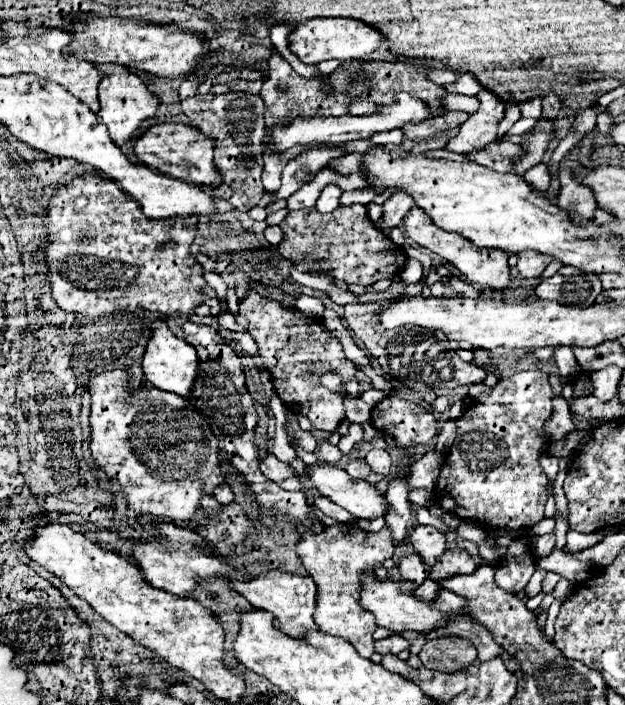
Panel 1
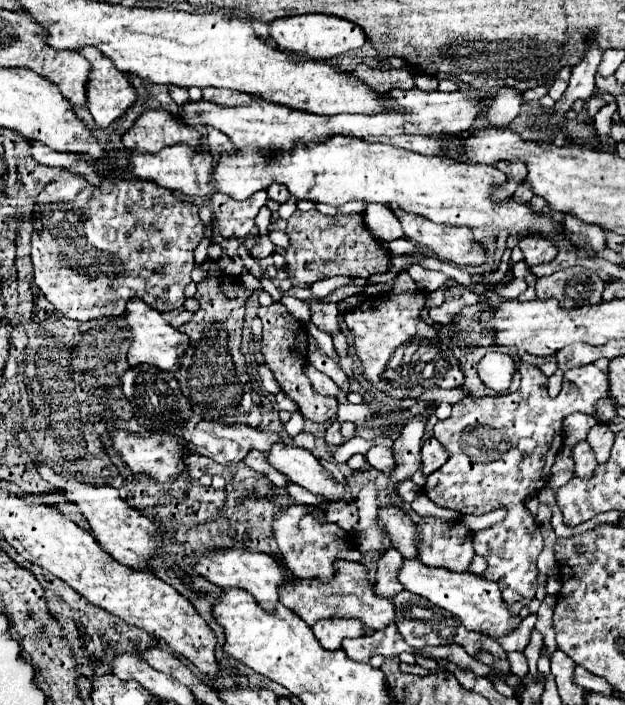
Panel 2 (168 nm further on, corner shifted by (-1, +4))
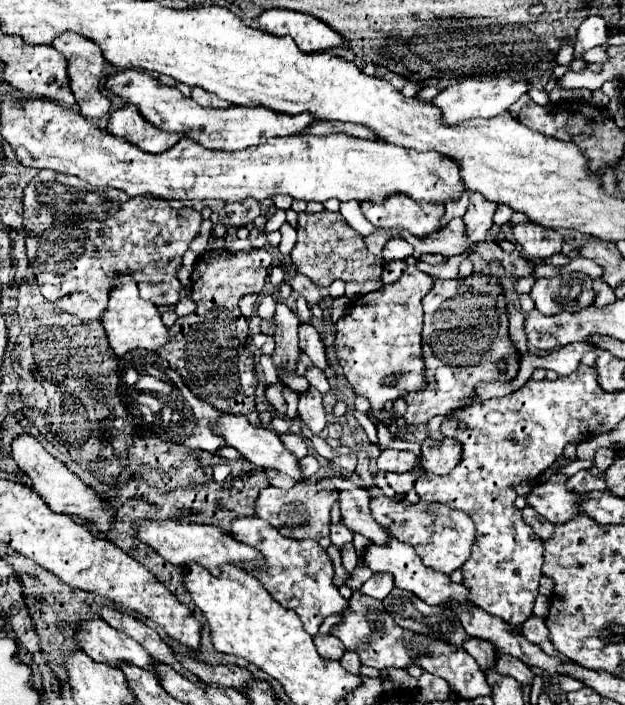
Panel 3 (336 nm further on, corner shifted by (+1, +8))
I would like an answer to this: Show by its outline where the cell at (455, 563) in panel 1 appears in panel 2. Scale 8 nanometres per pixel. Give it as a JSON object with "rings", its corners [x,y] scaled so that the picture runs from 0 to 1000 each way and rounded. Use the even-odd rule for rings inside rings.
{"rings":[[[678,732],[662,740],[672,752],[669,789],[682,803],[746,811],[758,791],[755,755],[736,738]]]}

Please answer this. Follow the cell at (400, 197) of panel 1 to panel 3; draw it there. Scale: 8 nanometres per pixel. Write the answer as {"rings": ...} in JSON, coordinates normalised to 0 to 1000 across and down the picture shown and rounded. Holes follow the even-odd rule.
{"rings":[[[646,338],[621,340],[621,346],[614,346],[614,355],[611,355],[614,369],[643,369],[659,360],[662,360],[662,352]]]}

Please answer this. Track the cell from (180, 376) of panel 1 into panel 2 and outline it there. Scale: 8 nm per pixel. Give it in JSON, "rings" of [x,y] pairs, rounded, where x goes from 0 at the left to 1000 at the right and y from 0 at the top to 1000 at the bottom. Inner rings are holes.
{"rings":[[[205,426],[202,428],[202,443],[198,451],[208,465],[208,494],[205,494],[205,513],[208,519],[214,516],[246,516],[250,522],[259,522],[266,528],[278,528],[285,522],[285,511],[291,508],[291,499],[298,496],[298,477],[275,465],[253,440],[240,437],[230,426]]]}

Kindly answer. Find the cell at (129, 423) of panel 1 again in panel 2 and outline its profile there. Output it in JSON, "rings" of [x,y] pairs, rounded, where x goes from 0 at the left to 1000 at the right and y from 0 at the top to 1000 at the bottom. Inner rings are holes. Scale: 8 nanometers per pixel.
{"rings":[[[179,610],[179,627],[182,635],[189,638],[189,644],[198,650],[198,655],[205,658],[205,664],[214,672],[240,672],[253,687],[259,689],[272,689],[275,681],[282,681],[288,672],[294,672],[294,655],[291,655],[291,644],[301,641],[288,627],[278,624],[278,618],[266,618],[256,613],[237,613],[234,618],[224,616],[211,616],[202,610]]]}

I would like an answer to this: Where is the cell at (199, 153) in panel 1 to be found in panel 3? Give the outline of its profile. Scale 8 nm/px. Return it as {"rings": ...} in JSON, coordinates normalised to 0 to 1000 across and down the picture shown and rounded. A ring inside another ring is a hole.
{"rings":[[[211,148],[182,156],[176,162],[170,184],[179,187],[182,193],[202,196],[205,201],[218,204],[221,210],[240,218],[256,218],[291,196],[291,193],[275,193],[275,187],[250,187],[250,182],[243,182],[243,176],[237,176],[237,170],[230,170],[230,165],[224,165],[224,159],[211,153]]]}

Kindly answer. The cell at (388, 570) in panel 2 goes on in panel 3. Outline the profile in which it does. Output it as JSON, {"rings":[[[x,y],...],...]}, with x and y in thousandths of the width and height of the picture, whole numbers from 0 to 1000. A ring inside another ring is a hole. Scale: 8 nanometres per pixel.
{"rings":[[[595,817],[589,826],[579,828],[576,840],[605,851],[614,851],[624,840],[627,840],[630,828],[627,828],[627,817]]]}

